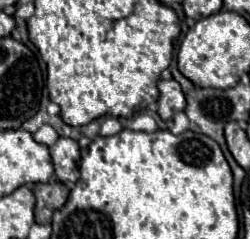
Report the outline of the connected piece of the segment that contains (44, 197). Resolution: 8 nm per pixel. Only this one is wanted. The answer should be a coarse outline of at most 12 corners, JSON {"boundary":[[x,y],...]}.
{"boundary":[[36,183],[36,223],[50,223],[66,203],[70,189],[62,183]]}

